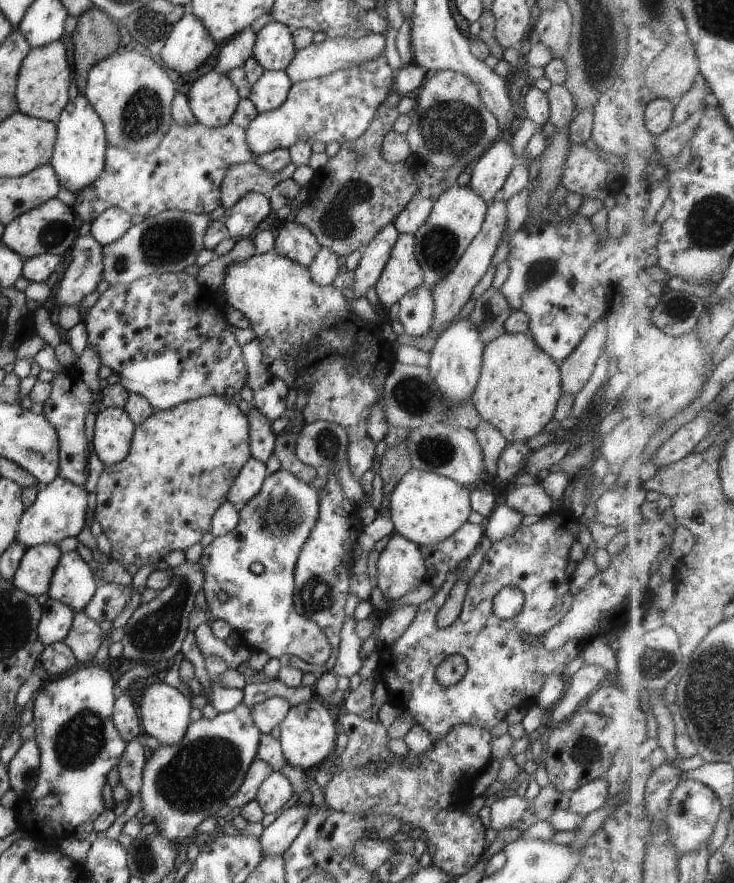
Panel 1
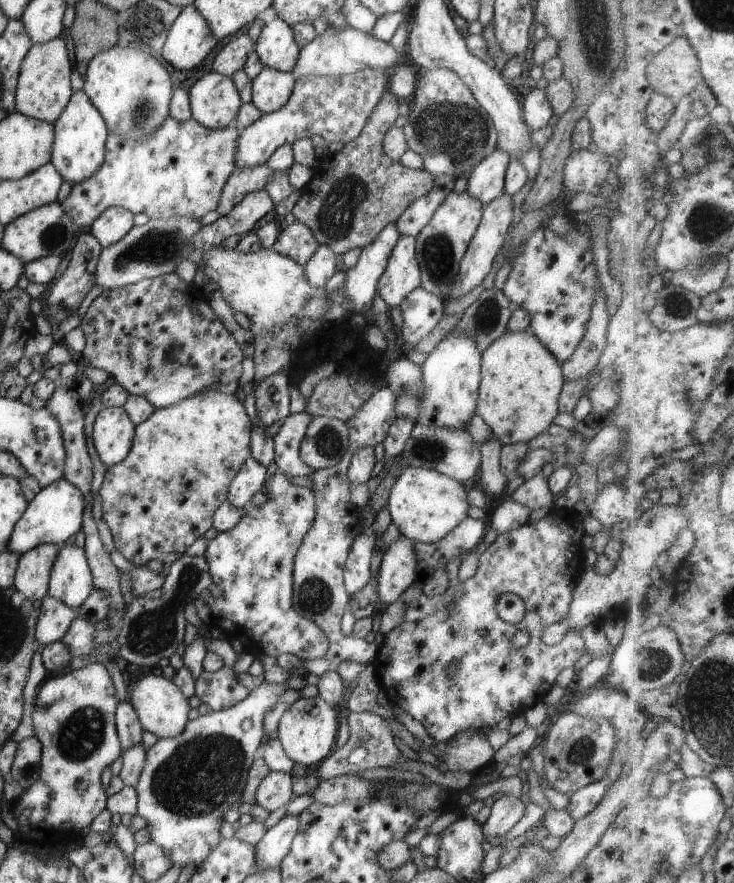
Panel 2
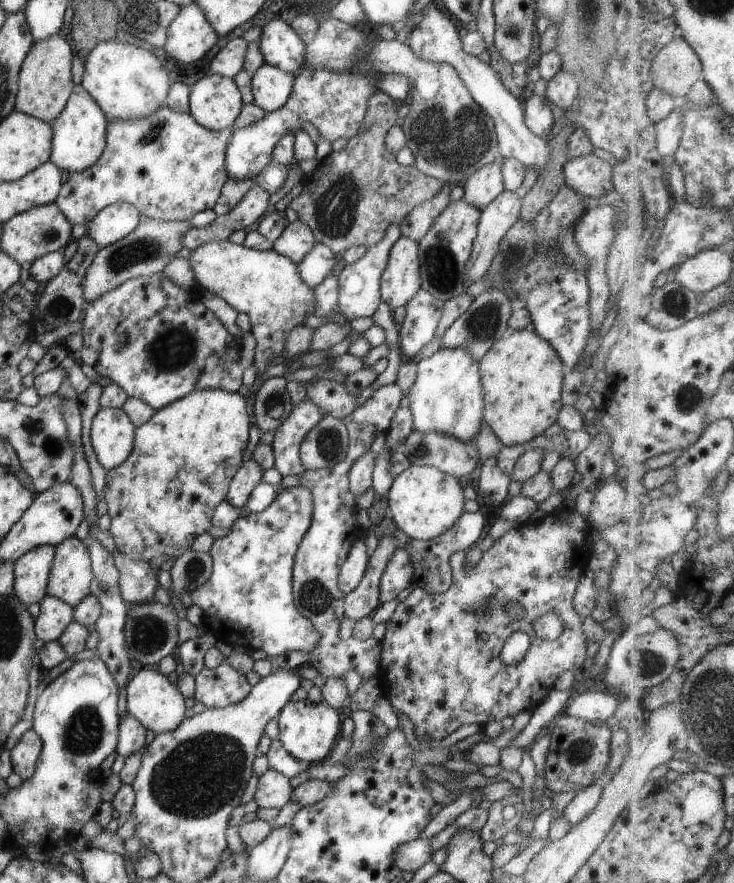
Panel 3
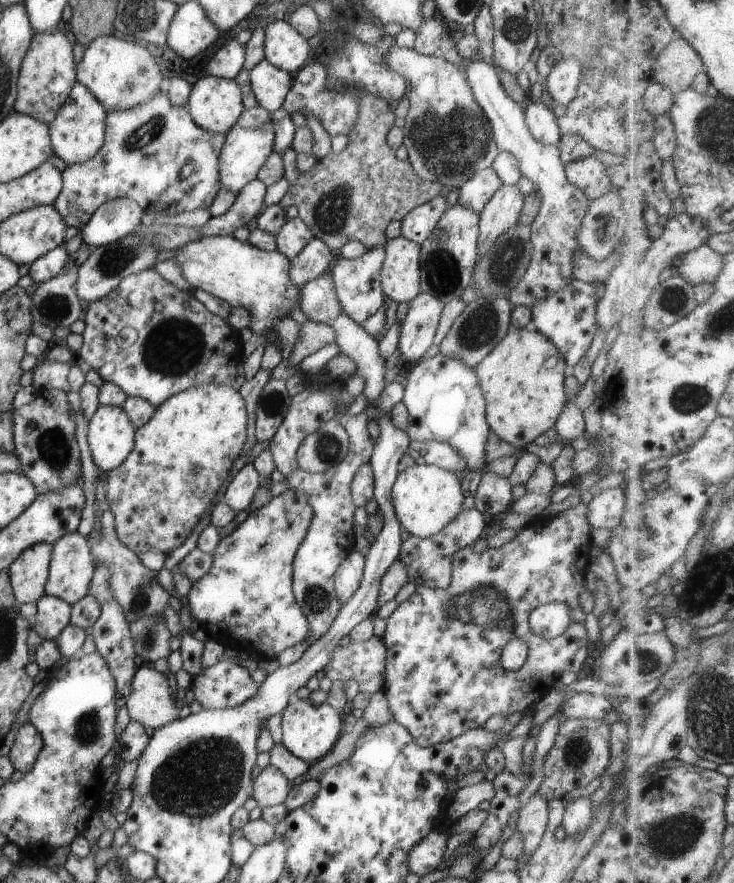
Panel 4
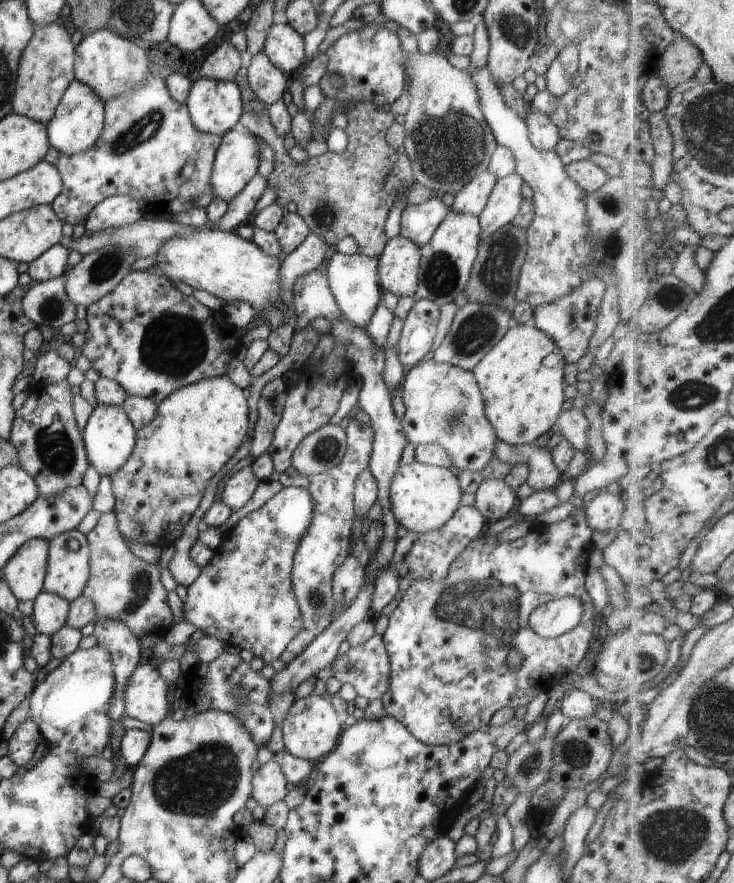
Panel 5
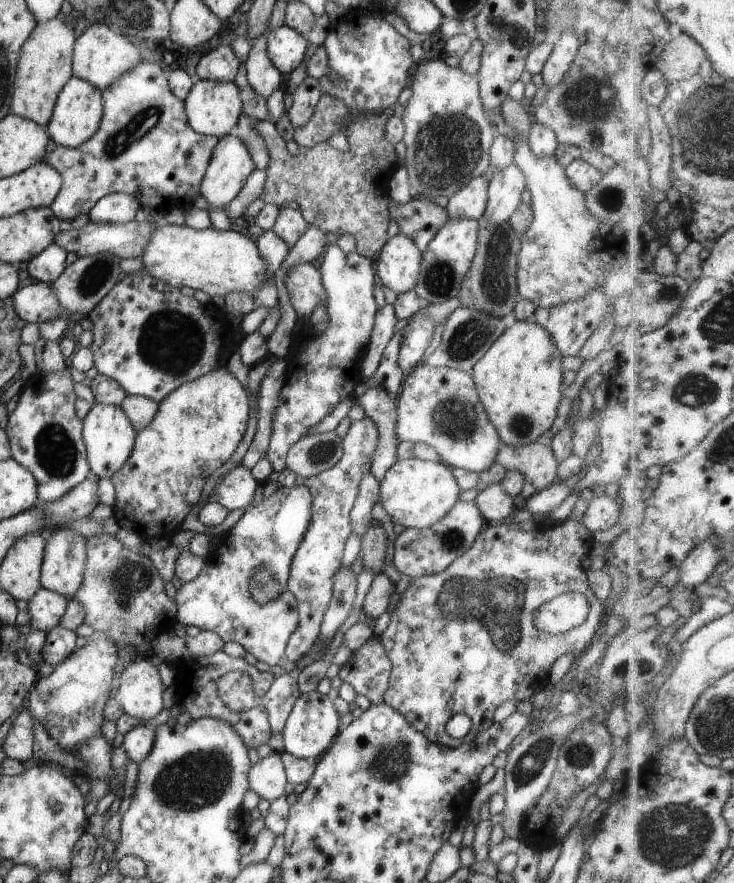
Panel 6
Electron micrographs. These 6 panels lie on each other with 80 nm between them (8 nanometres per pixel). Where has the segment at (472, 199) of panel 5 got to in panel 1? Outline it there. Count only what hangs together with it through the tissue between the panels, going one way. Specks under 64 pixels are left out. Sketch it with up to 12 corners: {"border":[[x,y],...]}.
{"border":[[499,137],[471,166],[468,186],[488,204],[516,162]]}

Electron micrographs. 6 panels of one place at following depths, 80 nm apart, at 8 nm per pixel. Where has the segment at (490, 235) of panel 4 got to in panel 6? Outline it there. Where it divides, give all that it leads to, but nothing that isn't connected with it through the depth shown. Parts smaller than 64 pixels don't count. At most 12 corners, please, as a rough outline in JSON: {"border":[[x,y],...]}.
{"border":[[518,166],[494,172],[482,216],[506,221],[520,203],[526,180]]}

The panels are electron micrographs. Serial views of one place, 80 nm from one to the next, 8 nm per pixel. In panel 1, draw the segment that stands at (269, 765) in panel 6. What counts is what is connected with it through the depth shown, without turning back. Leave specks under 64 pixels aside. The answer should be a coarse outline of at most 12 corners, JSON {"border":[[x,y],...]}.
{"border":[[274,771],[259,784],[255,800],[264,815],[290,799],[289,780]]}

